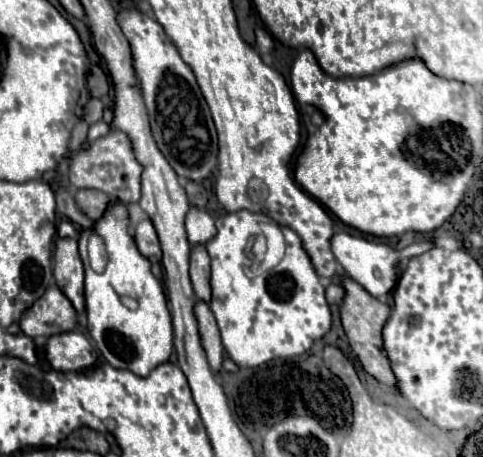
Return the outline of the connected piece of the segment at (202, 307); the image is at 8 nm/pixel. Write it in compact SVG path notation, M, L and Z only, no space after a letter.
M197 301L195 315L197 315L197 321L199 321L199 333L201 333L203 349L207 353L211 371L219 377L221 375L221 367L223 367L223 343L221 343L217 321L215 321L209 305L203 303L203 301Z

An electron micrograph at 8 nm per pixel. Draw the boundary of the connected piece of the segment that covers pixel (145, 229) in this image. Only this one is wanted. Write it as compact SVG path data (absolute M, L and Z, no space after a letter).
M143 219L137 229L135 229L135 245L141 255L149 257L149 261L159 261L161 259L161 247L159 247L159 237L155 231L155 225L151 219Z

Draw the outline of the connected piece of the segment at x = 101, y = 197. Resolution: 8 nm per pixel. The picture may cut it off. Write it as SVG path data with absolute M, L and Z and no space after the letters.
M81 189L75 193L75 203L77 207L91 219L101 219L105 215L105 211L109 209L109 205L113 203L113 199L103 193L103 191L95 191L95 189Z

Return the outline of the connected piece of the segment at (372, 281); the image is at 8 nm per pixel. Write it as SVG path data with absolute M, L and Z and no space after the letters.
M335 233L331 239L331 249L337 261L343 265L343 269L349 273L353 281L357 281L367 293L373 297L383 297L389 295L395 289L397 283L397 253L393 247L385 243L375 243L367 241L365 237L359 235L349 235L349 233Z

